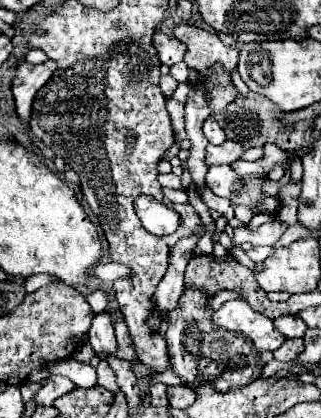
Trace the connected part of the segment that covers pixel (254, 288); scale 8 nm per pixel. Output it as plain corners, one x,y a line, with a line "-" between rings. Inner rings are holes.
197,255
197,257
189,259
187,271
185,271
185,285
199,287
201,293
205,293
207,297
215,297
223,289
237,291
243,301
247,301
255,311
263,313
269,319
277,319
281,315
297,315
301,311
301,295
291,295
287,301
281,301
281,303
269,301
267,299
267,293
255,281
253,271
247,269
245,265
233,261
233,259
217,259
217,257
211,257
211,255

